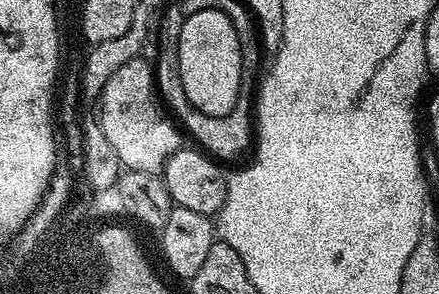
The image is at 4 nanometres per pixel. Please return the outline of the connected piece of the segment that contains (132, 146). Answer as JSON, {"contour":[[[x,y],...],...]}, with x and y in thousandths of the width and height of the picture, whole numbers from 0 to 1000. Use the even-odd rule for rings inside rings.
{"contour":[[[321,194],[294,201],[267,228],[237,289],[228,347],[219,415],[232,432],[264,531],[285,551],[294,578],[367,585],[380,541],[417,497],[417,463],[399,408],[364,347],[353,231],[335,204]]]}

